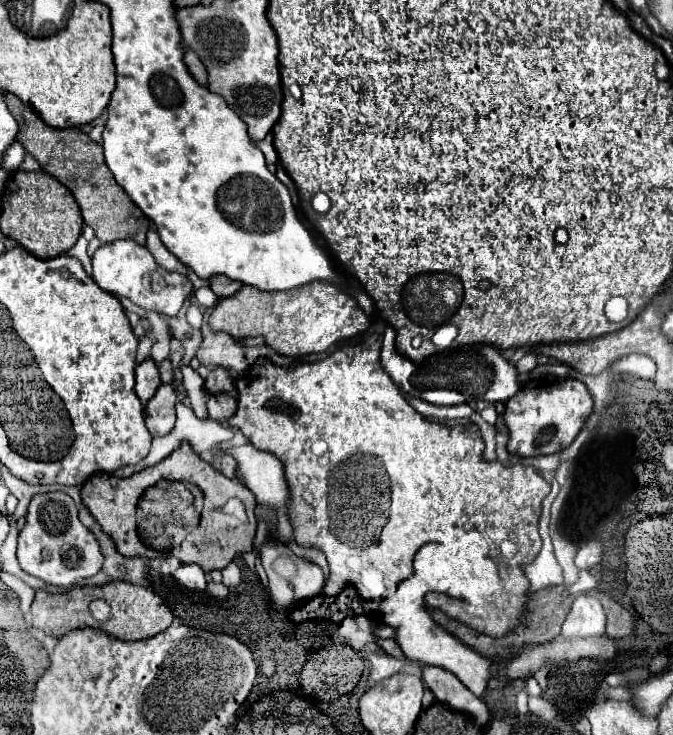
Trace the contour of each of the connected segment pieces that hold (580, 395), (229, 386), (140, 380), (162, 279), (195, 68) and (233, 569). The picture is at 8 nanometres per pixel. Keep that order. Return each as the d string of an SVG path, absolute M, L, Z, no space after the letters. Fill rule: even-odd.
M538 376L528 380L516 396L506 402L504 410L504 424L510 430L508 452L516 456L542 456L542 454L556 454L572 444L578 436L582 426L586 424L588 416L592 414L592 396L588 388L578 378L556 378L556 376ZM556 428L552 440L548 444L536 446L536 436L546 430Z
M216 366L208 374L208 378L206 378L206 390L210 394L230 394L232 398L238 396L234 378L228 374L228 368L226 366Z
M146 358L136 366L136 394L142 400L142 404L150 400L150 396L158 390L160 384L162 382L160 382L158 366L154 364L152 358Z
M116 240L110 244L102 244L92 258L92 268L92 278L102 290L114 296L124 296L144 310L154 310L166 316L176 316L184 300L192 292L192 282L186 276L160 268L150 250L134 240Z
M186 50L184 62L186 62L186 66L188 66L190 74L192 74L192 76L198 80L198 84L206 86L206 84L208 84L208 72L206 72L206 66L204 66L204 64L198 60L198 56L194 56L194 52Z
M234 562L228 564L228 566L222 570L222 576L224 576L222 584L226 584L226 586L238 586L238 584L240 584L240 568L238 568Z

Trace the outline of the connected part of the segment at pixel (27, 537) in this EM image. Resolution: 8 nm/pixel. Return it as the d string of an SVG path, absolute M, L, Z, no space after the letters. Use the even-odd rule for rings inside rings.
M44 492L34 496L26 514L26 526L18 536L18 560L24 572L54 586L72 586L94 576L102 568L98 542L86 532L84 524L78 520L74 500L64 492ZM44 550L48 552L48 558L42 556Z

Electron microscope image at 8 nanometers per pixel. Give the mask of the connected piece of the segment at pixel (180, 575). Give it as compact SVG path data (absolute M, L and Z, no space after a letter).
M182 564L176 572L174 572L174 578L184 586L184 588L190 588L190 590L204 590L206 588L206 574L200 566L196 564Z

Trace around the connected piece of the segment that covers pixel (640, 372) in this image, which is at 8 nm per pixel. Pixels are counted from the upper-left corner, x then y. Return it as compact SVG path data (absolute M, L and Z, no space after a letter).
M630 354L630 356L620 358L618 362L614 362L612 372L620 372L620 374L628 372L632 376L652 380L654 378L654 372L656 372L656 364L654 364L652 358L648 358L644 354Z

